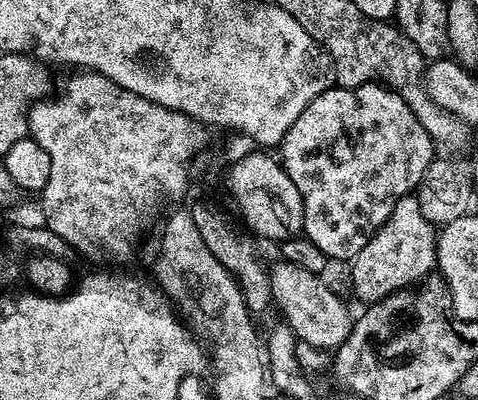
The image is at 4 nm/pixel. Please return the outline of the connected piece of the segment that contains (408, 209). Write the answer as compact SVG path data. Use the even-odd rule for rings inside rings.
M415 196L400 198L395 203L389 220L350 263L351 286L355 289L356 296L363 304L370 304L422 283L436 269L436 241L436 227L427 222L425 216L421 214L417 198Z

